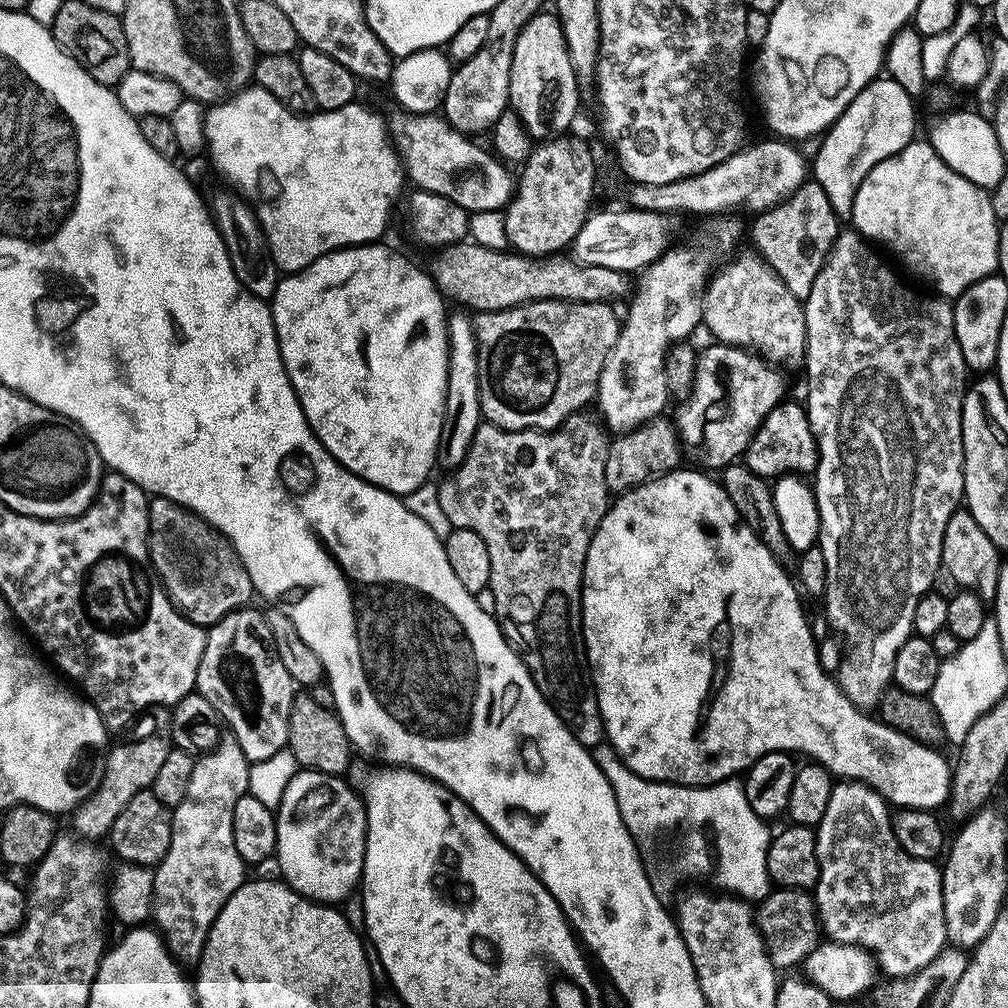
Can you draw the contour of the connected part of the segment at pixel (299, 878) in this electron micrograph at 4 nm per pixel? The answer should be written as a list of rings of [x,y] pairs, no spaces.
[[[297,770],[282,794],[282,802],[276,812],[276,854],[275,863],[280,863],[279,875],[283,883],[291,886],[301,896],[313,902],[340,902],[362,880],[364,867],[364,842],[368,834],[368,811],[364,809],[361,797],[340,776],[325,772]]]

